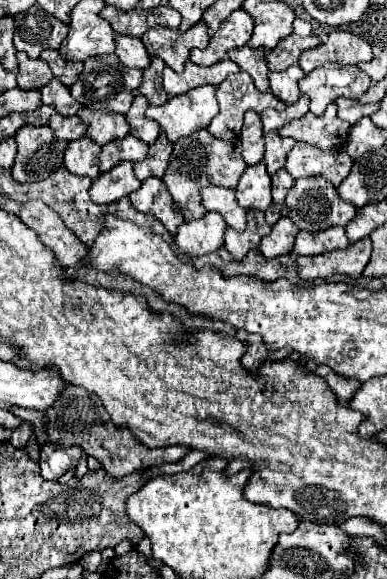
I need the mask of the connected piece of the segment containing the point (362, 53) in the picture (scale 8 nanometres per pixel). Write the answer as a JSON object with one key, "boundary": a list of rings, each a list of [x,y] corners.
{"boundary":[[[333,31],[325,43],[315,49],[309,49],[299,57],[299,65],[305,73],[311,73],[325,63],[337,65],[357,65],[361,61],[371,61],[371,47],[349,31]]]}

